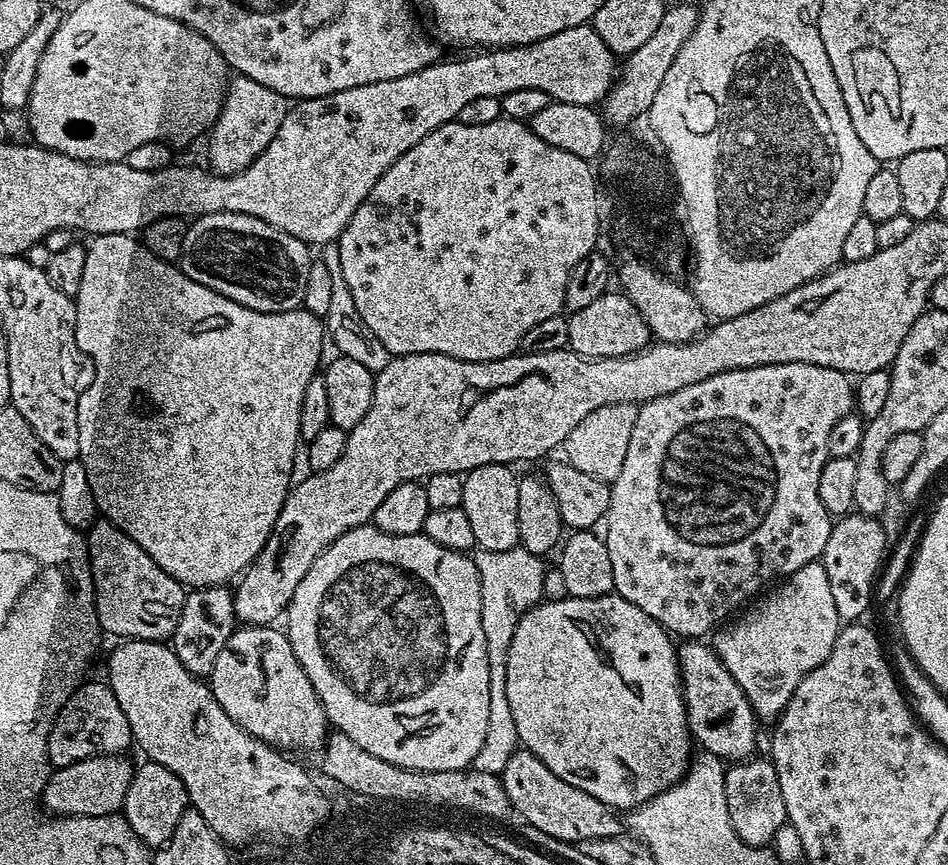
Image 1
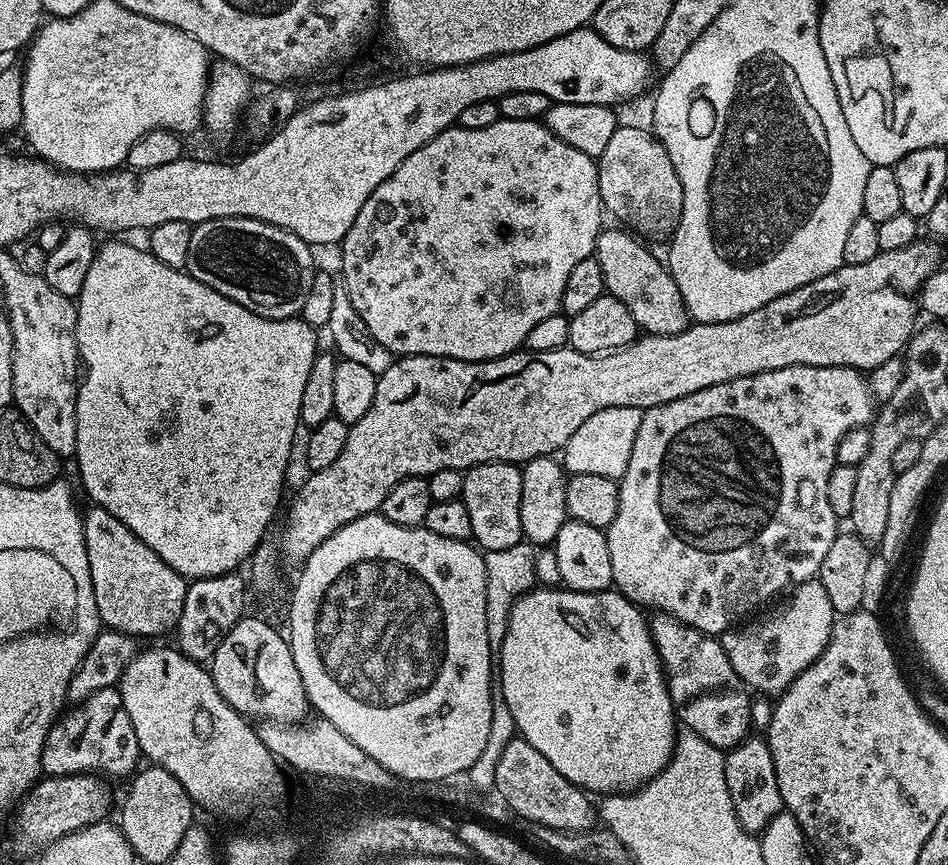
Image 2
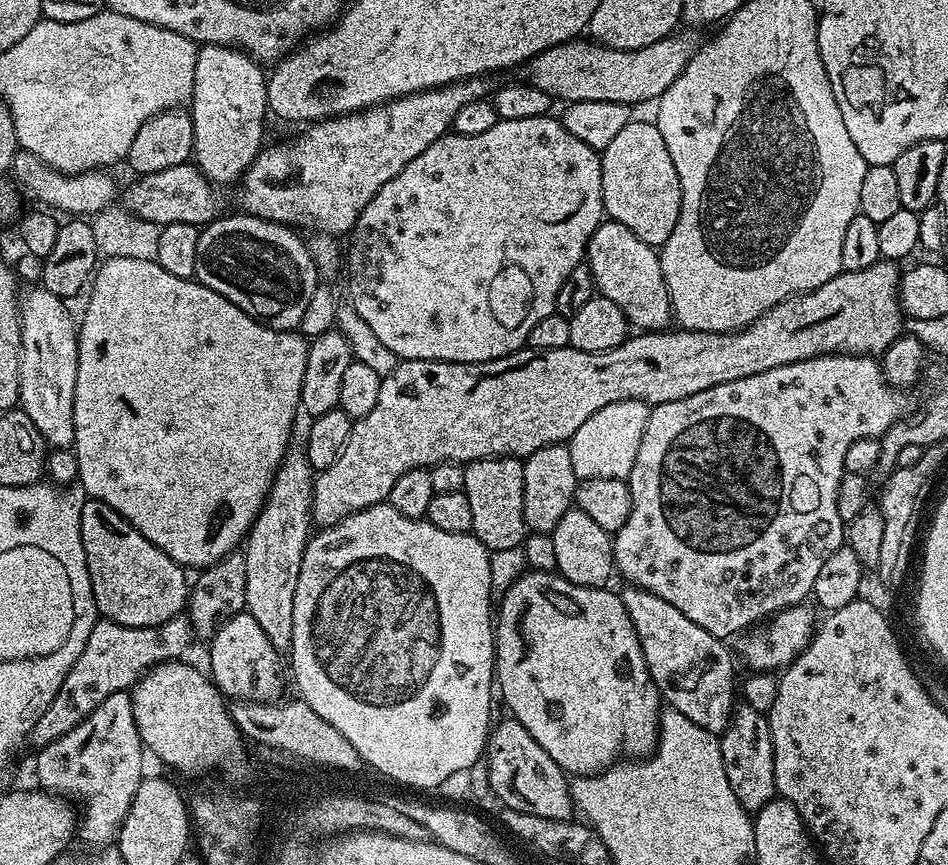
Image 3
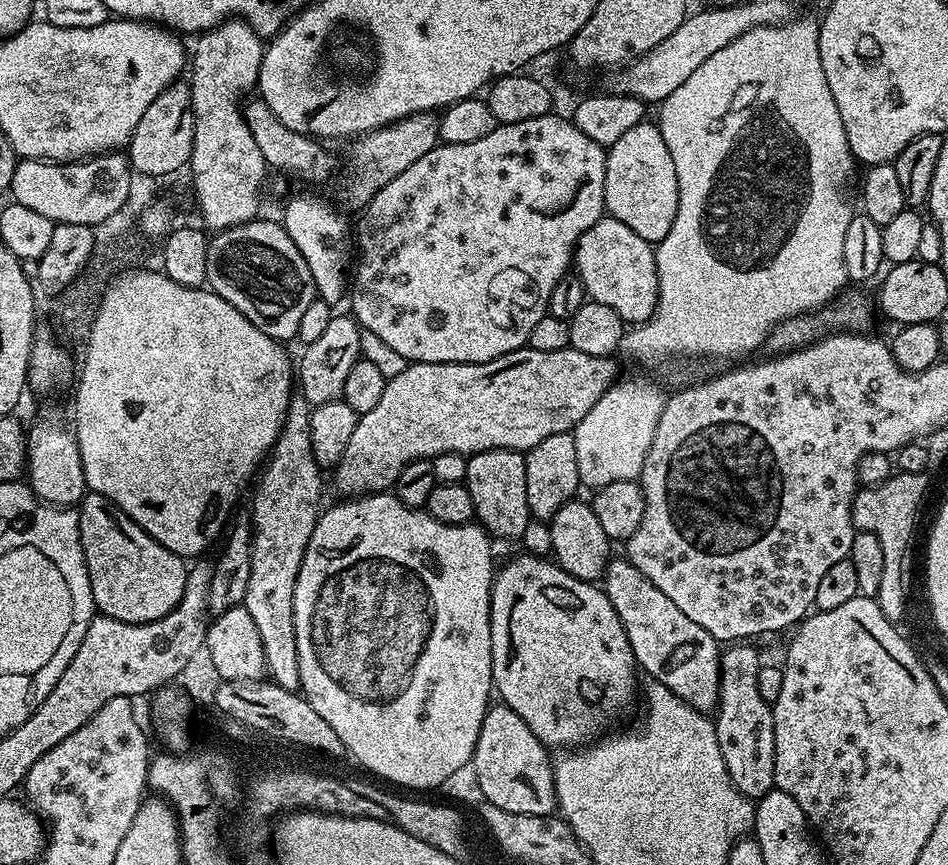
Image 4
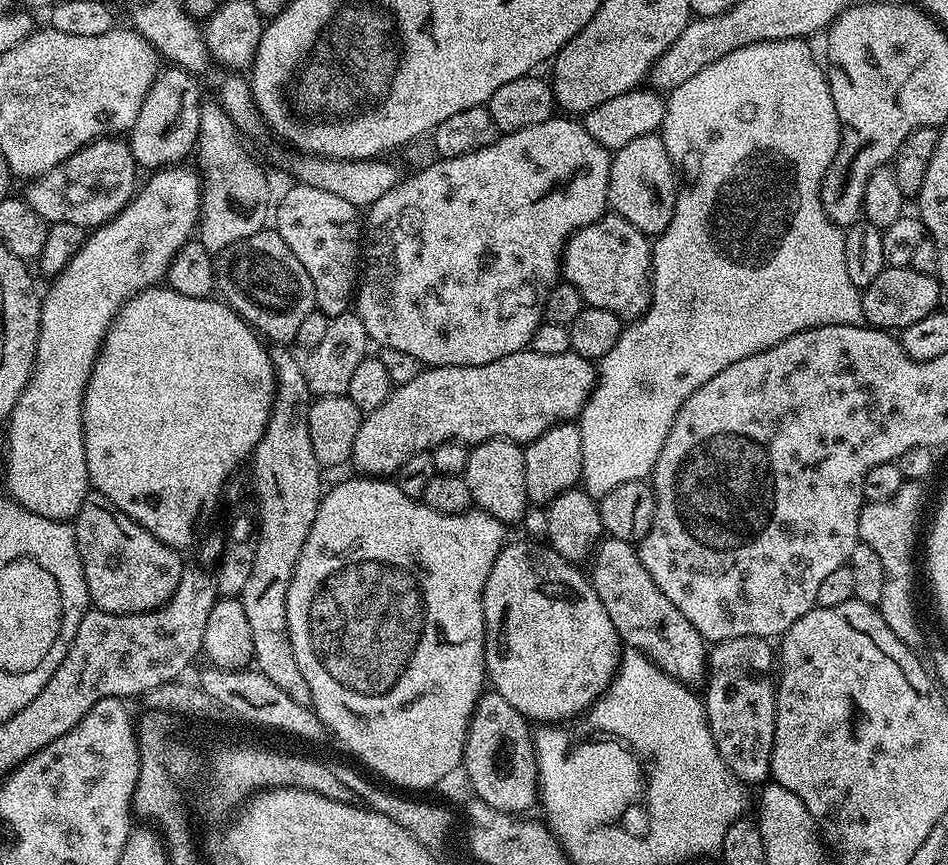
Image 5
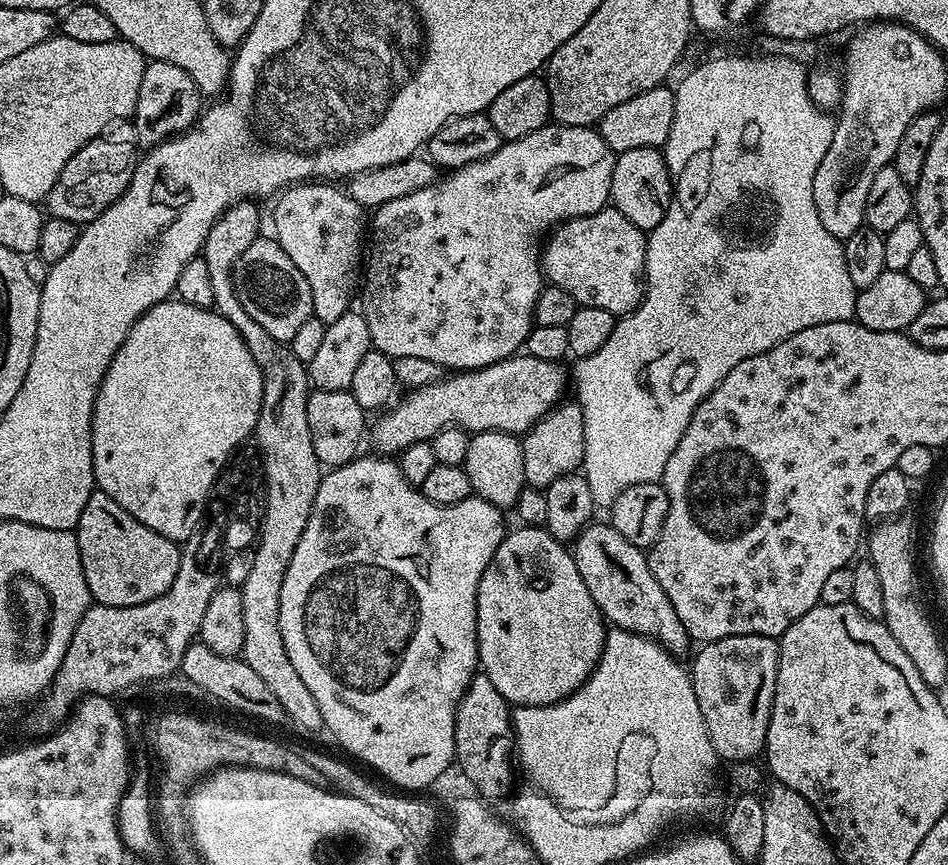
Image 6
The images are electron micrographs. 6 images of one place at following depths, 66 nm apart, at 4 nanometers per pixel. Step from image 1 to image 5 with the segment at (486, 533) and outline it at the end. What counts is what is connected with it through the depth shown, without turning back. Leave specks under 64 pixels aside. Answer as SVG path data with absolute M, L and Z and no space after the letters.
M487 440L471 445L463 476L466 486L470 486L473 505L479 511L498 518L505 526L519 525L523 521L530 501L526 494L524 450L515 440Z

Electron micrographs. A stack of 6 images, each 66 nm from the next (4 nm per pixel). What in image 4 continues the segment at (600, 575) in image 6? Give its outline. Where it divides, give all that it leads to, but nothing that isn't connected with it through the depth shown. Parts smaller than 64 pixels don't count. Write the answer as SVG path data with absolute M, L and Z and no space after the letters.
M627 558L609 559L602 577L604 593L610 598L610 606L618 614L630 638L630 650L634 654L639 671L655 683L666 686L682 702L705 714L715 713L720 702L720 654L721 645L698 622L686 618L646 574L636 569Z

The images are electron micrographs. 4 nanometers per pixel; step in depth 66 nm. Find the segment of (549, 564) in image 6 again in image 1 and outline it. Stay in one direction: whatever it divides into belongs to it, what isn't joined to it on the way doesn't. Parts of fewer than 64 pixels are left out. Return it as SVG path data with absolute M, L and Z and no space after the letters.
M615 594L598 598L578 598L568 595L562 602L544 600L529 609L514 630L506 658L506 695L510 702L510 711L514 714L518 740L527 751L532 752L539 760L546 762L562 782L570 782L578 790L586 790L598 802L613 810L631 810L639 808L648 800L654 799L659 792L665 792L671 784L677 784L688 771L690 757L693 755L694 741L688 731L688 715L684 705L684 689L680 687L680 662L678 648L667 628L662 627L650 614L638 610L634 602Z

